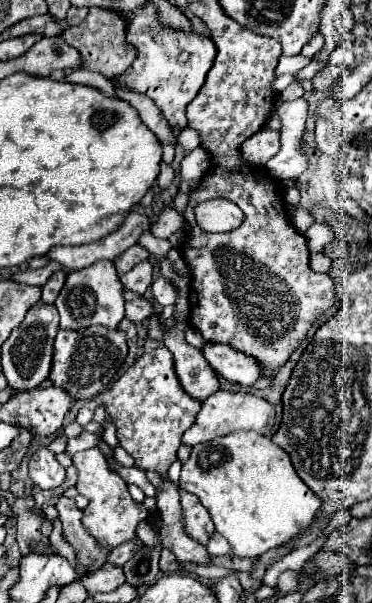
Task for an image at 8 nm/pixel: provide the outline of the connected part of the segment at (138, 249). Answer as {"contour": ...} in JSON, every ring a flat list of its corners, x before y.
{"contour":[[133,245,133,247,129,247,121,257,117,257,117,261,113,261,113,263,115,263,117,273,127,273,127,271,133,269,137,263,141,263,143,259,149,259,149,257,151,257,149,251,145,251,141,245]]}

